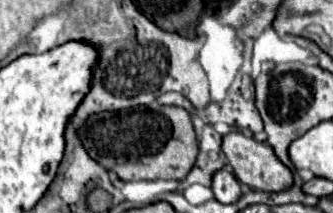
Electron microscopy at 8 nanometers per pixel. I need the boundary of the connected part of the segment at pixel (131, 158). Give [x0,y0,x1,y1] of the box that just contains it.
[77,105,199,181]

